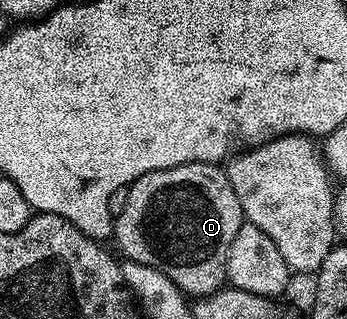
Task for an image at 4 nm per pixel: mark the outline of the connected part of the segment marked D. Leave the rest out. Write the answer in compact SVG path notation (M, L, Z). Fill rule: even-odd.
M185 163L178 167L150 171L128 186L126 207L114 219L114 242L123 256L146 264L166 275L189 298L216 293L226 281L226 251L234 243L240 226L245 224L242 203L230 187L227 172L219 164Z

